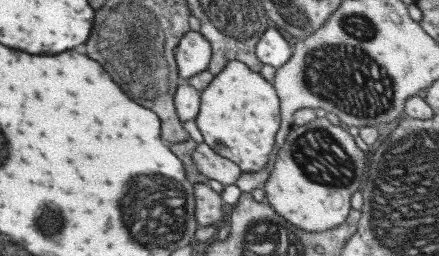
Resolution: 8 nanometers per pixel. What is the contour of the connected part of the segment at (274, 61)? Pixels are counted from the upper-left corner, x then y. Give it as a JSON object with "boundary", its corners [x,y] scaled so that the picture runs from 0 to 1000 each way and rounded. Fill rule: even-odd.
{"boundary":[[[608,105],[585,160],[579,207],[590,242],[629,270],[654,242],[665,188],[629,113]]]}

